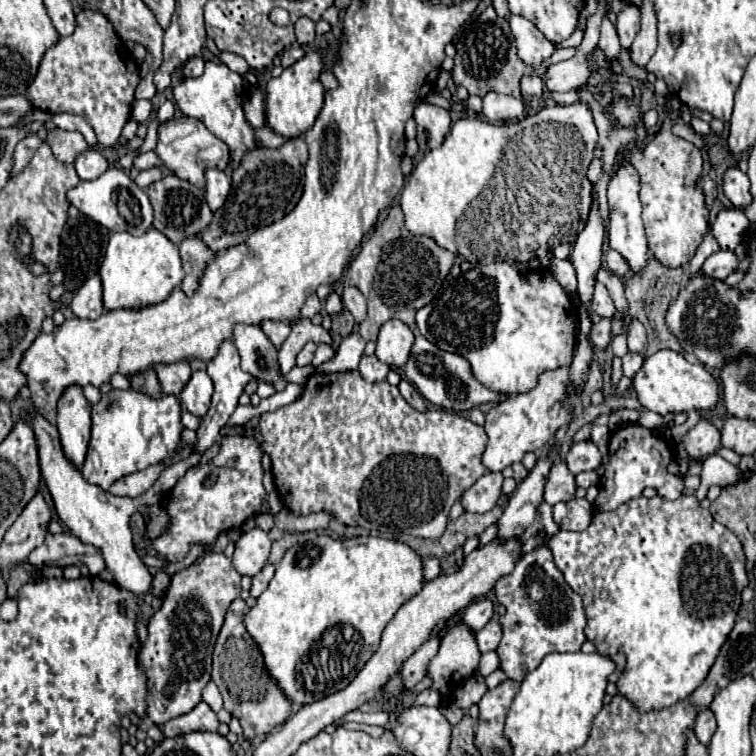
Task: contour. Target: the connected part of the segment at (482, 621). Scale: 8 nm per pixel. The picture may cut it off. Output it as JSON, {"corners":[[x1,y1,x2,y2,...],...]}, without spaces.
{"corners":[[478,599,476,603,468,605,468,609,462,615,462,621,472,631,480,631,492,617,494,617,494,603,490,599]]}

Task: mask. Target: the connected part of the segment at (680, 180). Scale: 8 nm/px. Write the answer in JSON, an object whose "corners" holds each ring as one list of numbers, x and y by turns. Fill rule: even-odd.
{"corners":[[662,123,660,131,644,145,644,149,632,147,628,157,642,179,642,219,654,257,668,267,686,265,694,257,708,229,708,209,704,205,704,195,698,189,698,177,702,171,700,149,694,143,676,137,670,123]]}

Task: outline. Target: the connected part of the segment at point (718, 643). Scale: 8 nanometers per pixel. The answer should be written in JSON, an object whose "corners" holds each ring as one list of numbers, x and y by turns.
{"corners":[[682,495,676,501,666,501,662,497,636,497,630,499,628,503,620,505,616,511,608,511,608,513,594,513,592,523,588,525,588,529,584,531,566,531,560,529,556,535,544,535,544,545,552,551,554,563,556,567,564,573,566,583,580,593,582,601,584,601,584,609,586,609,586,617,588,617,588,625,586,625,586,637,588,641,594,641,596,649,602,651,624,651,628,657,626,669,622,671,620,679,618,679,618,693,628,697,640,711,650,711,650,709,662,709,668,705,678,703,680,699,690,697,690,693,706,679,716,655,720,653,720,647,724,645,728,633,734,627,736,621,736,611,740,609,740,593,742,589,748,585,748,575,746,575,746,555,742,551,742,543,738,541,738,537,726,529,724,525,720,525,718,521,712,519,710,511,700,507,700,501,694,495]]}

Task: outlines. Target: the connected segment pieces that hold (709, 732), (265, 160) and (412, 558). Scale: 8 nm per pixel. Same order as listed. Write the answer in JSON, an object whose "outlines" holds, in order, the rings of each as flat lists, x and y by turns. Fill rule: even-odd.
{"outlines":[[[706,709,706,711,702,711,702,713,698,715,696,725,694,725,694,731,696,731,696,737,698,737,704,745,710,743,712,735,714,735,714,731,716,731,716,717,714,717,714,713,712,713,710,709]],[[304,139,286,141,276,149,254,149,242,157,240,165,232,173,232,189,226,203,218,209,210,221,210,229,202,233,204,243,216,253,224,253,228,247,240,245,260,227,272,225,274,221,288,215,302,195,304,163,308,149],[268,167,268,169,266,169]],[[318,535,286,551,266,591,246,613,244,625,262,653,270,677,290,697,292,705,302,707,302,685,298,685,298,669,294,665,310,649,310,641,326,625,346,621,366,641,366,649,358,657,358,665,364,665,378,649,388,621,410,597,420,593,422,583,422,559,400,541,382,537,332,539]]]}

